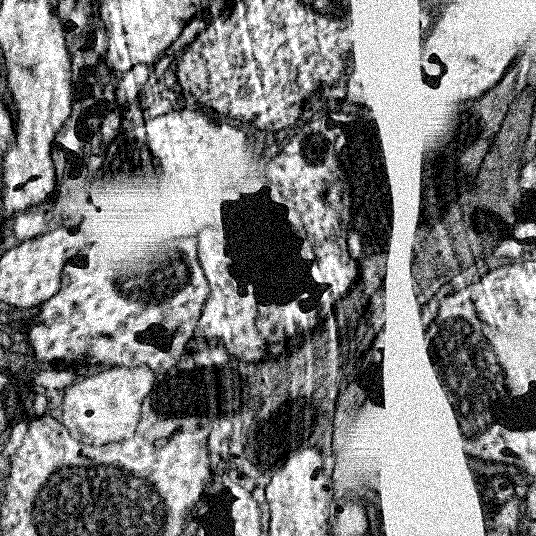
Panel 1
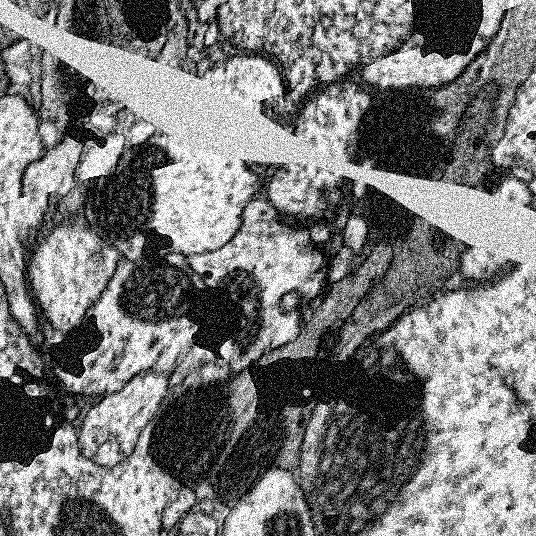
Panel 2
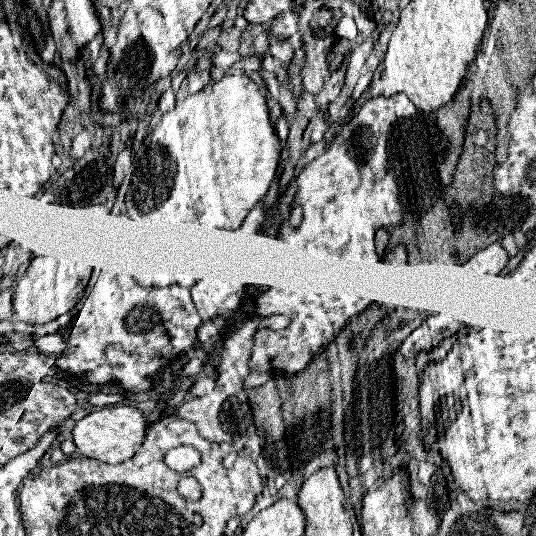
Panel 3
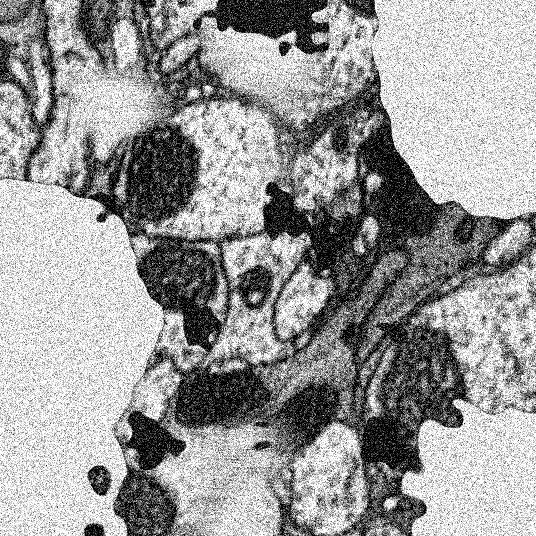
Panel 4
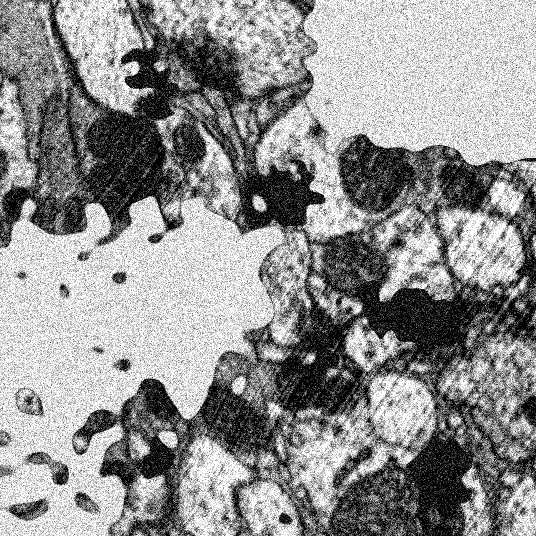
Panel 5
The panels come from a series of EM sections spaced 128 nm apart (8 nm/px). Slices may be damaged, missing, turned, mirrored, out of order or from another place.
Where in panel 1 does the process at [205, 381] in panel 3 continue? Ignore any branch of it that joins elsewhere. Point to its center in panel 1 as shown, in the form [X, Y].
[212, 357]

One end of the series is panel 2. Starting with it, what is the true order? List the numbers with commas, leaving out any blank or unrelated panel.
2, 4, 1, 5, 3

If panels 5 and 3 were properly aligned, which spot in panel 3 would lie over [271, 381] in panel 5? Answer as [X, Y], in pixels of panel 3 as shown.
[257, 406]

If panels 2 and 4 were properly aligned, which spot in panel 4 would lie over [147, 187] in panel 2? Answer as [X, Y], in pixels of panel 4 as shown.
[187, 160]

